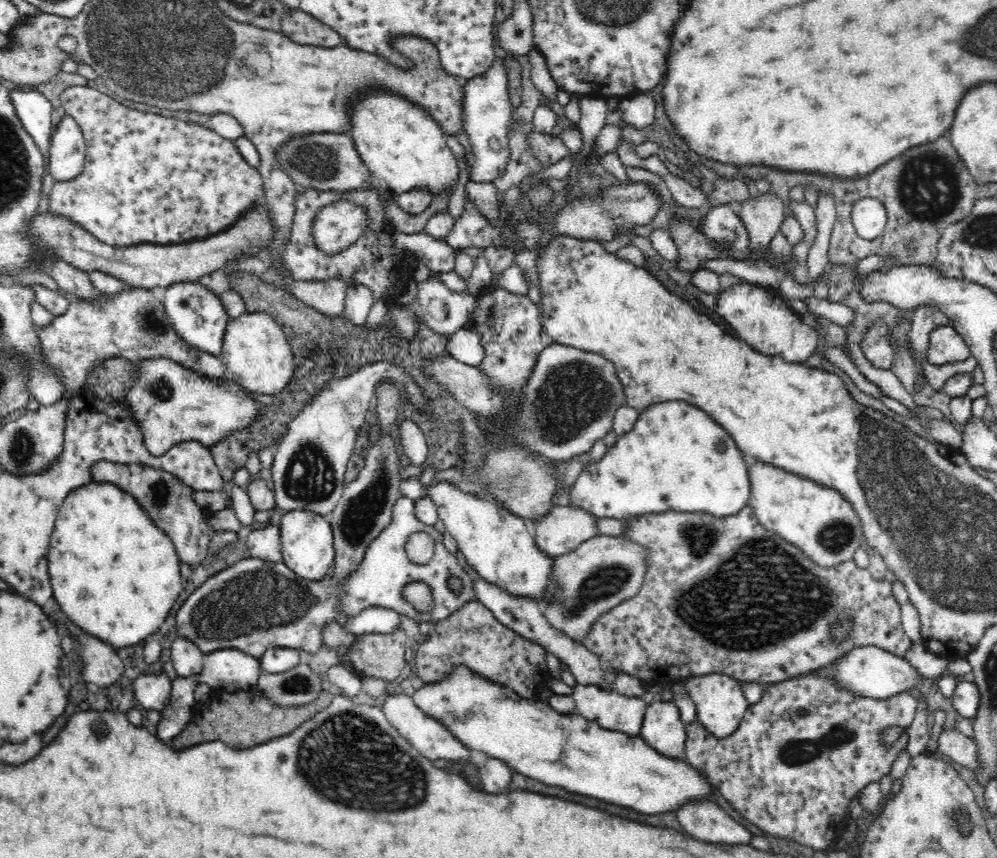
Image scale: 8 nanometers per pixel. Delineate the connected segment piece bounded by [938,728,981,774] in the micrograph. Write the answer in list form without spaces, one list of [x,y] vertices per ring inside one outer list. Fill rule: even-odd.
[[[957,730],[942,732],[938,740],[938,746],[941,752],[950,756],[955,762],[972,770],[975,774],[981,769],[981,762],[978,756],[978,745],[975,741],[966,738]]]

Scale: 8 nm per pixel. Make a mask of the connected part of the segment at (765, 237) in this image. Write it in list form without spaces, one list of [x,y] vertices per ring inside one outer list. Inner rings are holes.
[[[772,193],[759,194],[756,199],[743,201],[736,209],[736,215],[744,223],[749,234],[749,244],[752,244],[754,251],[769,248],[770,241],[780,230],[780,224],[786,216],[782,199]]]

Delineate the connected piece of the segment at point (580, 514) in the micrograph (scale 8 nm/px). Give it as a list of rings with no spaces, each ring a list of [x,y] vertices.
[[[554,505],[548,516],[536,523],[536,544],[552,557],[572,552],[585,540],[599,534],[598,520],[579,506]]]

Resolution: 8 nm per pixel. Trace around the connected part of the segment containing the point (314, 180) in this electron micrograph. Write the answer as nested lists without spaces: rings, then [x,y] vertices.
[[[310,132],[292,136],[280,144],[280,148],[276,148],[274,155],[290,181],[304,189],[348,191],[374,185],[368,167],[362,164],[354,147],[354,139],[347,133]]]

